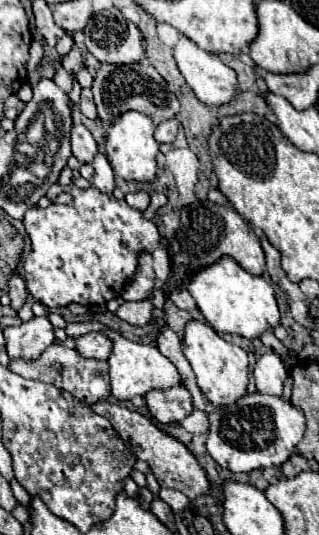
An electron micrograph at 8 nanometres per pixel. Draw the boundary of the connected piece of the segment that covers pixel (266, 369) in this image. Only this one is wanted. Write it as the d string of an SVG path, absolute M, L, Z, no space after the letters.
M274 352L262 354L260 360L256 362L254 380L256 380L258 392L262 392L262 394L282 396L286 376L288 376L288 370L286 370L284 362L280 360L280 356Z

